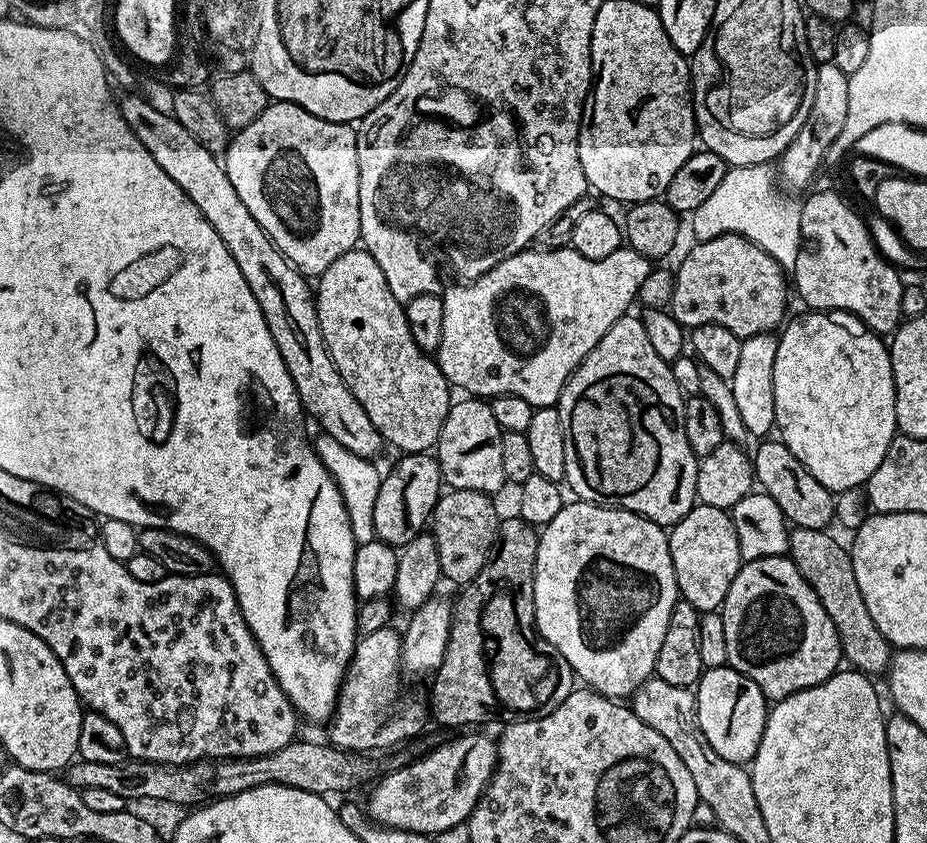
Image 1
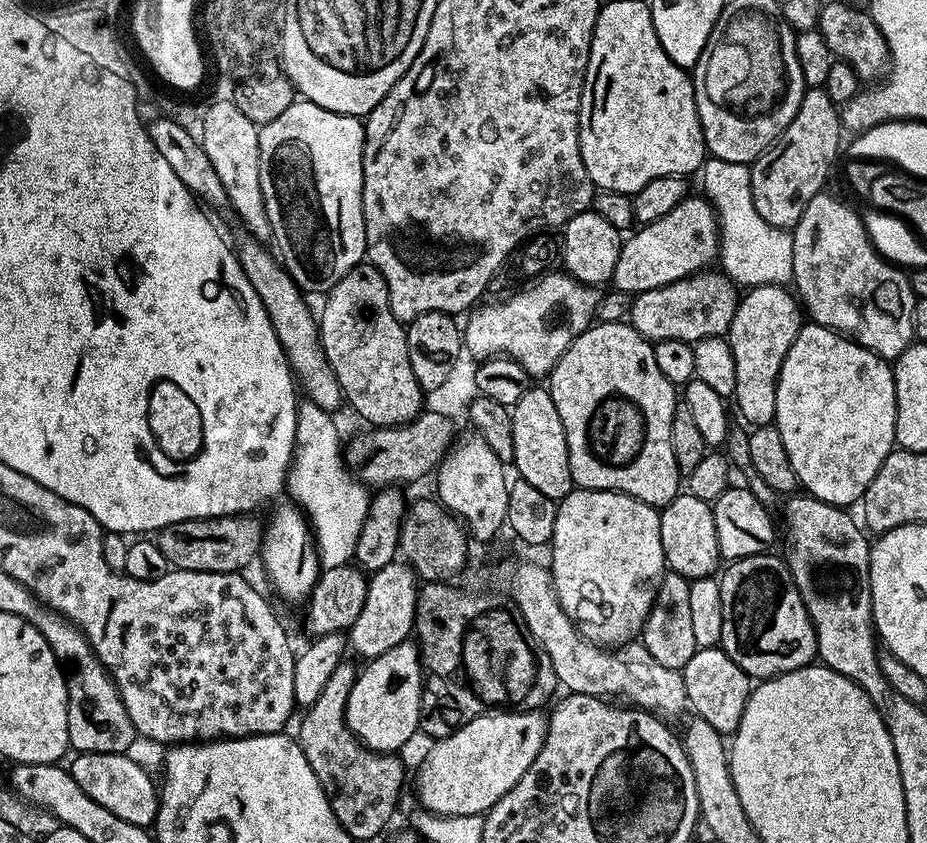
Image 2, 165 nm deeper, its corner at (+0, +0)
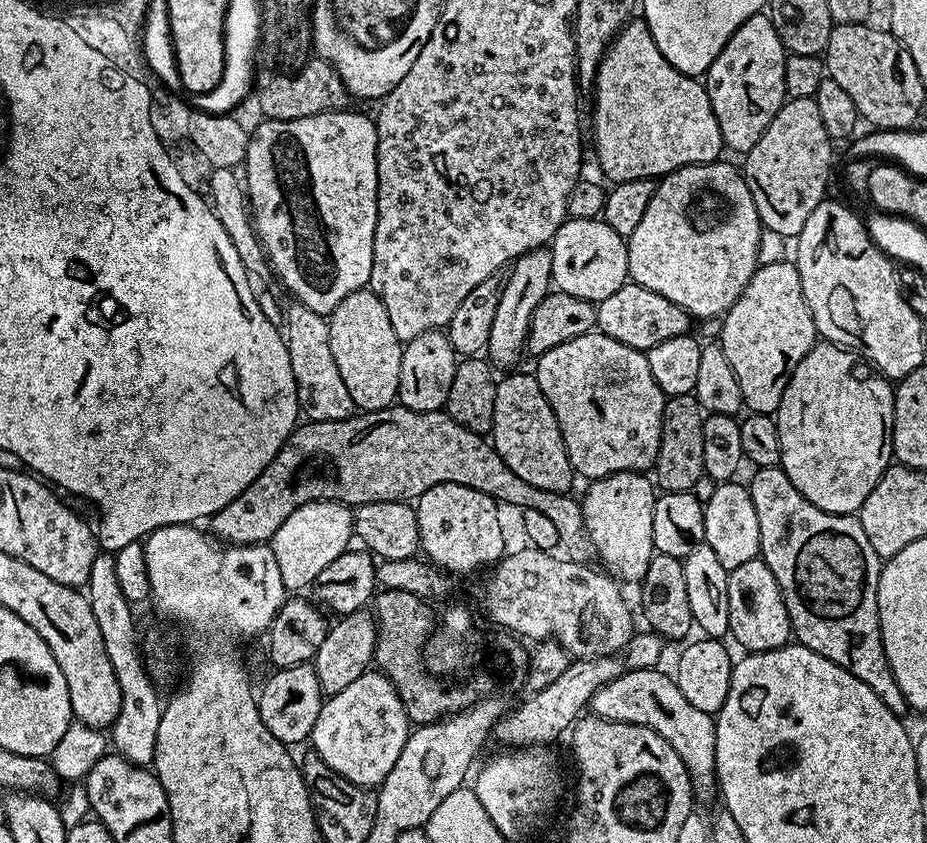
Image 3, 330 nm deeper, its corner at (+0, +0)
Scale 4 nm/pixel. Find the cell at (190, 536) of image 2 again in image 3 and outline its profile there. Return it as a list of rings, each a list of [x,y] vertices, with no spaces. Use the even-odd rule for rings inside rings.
[[[403,406],[383,408],[377,412],[360,412],[338,422],[309,420],[293,428],[262,474],[258,474],[258,478],[254,478],[254,482],[250,482],[250,486],[238,494],[238,498],[234,498],[211,517],[211,531],[217,540],[225,544],[268,544],[272,536],[278,534],[278,526],[282,526],[282,522],[286,522],[286,518],[290,518],[298,506],[306,506],[315,500],[336,500],[339,504],[349,506],[387,500],[412,502],[426,494],[426,490],[443,484],[482,490],[482,494],[494,497],[501,505],[513,504],[517,510],[538,510],[538,514],[546,514],[546,518],[558,526],[560,548],[568,551],[565,552],[567,559],[581,562],[593,559],[594,549],[584,525],[581,501],[577,497],[575,500],[568,492],[538,490],[538,486],[530,486],[530,482],[518,478],[518,474],[514,474],[514,470],[502,462],[496,449],[481,433],[466,430],[466,426],[454,422],[447,411],[415,412]]]

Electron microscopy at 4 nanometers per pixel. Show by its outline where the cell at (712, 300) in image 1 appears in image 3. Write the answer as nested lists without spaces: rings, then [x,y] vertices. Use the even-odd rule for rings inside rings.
[[[626,283],[610,298],[602,298],[596,304],[596,328],[605,332],[614,342],[622,342],[631,348],[637,348],[647,354],[658,342],[666,342],[666,338],[678,338],[689,335],[693,317],[678,302],[670,302],[670,298],[662,298],[654,290],[646,290],[641,284]]]

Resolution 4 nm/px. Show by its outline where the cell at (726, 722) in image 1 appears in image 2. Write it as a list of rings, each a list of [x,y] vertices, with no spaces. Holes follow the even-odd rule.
[[[697,648],[694,658],[682,669],[688,703],[695,715],[702,717],[722,734],[735,733],[748,701],[750,678],[724,652],[723,648]]]

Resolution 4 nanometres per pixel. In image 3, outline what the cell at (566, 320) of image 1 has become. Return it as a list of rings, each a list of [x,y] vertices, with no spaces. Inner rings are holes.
[[[718,159],[713,164],[682,166],[663,177],[656,185],[654,198],[650,198],[650,206],[646,206],[642,222],[638,222],[634,234],[626,237],[631,283],[646,286],[646,290],[654,290],[662,294],[662,298],[670,298],[670,302],[678,302],[693,318],[723,317],[758,267],[762,231],[758,206],[754,206],[754,198],[750,198],[750,186],[746,186],[743,171],[737,165],[735,168],[724,163]]]

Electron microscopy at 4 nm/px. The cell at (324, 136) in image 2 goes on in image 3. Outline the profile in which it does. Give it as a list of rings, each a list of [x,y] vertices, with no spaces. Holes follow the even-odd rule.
[[[333,110],[314,114],[306,118],[294,118],[293,120],[269,120],[261,119],[260,125],[251,133],[248,142],[246,167],[248,166],[248,178],[246,176],[247,202],[250,205],[251,221],[255,227],[256,236],[266,255],[271,271],[275,279],[281,280],[288,287],[288,292],[294,298],[295,303],[302,306],[310,306],[310,310],[331,314],[346,298],[346,294],[357,292],[365,287],[370,278],[372,269],[372,251],[374,250],[374,230],[378,218],[378,134],[376,133],[376,121],[371,115],[363,116],[353,110]]]

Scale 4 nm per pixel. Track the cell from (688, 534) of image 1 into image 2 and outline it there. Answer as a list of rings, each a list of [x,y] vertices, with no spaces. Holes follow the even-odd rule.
[[[687,494],[675,496],[660,512],[664,563],[669,569],[694,581],[713,575],[721,567],[722,557],[718,546],[718,530],[714,526],[712,504]]]

